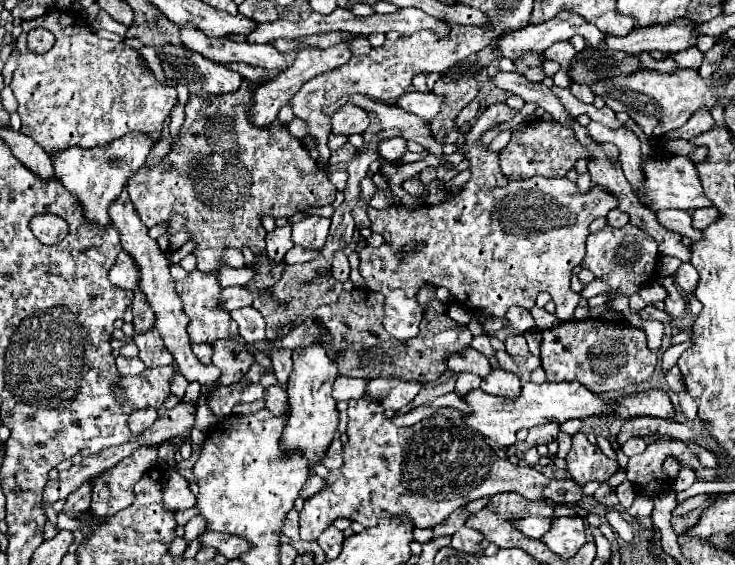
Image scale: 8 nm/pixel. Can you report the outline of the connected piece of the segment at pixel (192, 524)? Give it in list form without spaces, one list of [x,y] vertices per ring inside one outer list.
[[[195,516],[195,518],[191,518],[187,524],[185,524],[185,534],[183,534],[183,538],[185,538],[185,542],[189,544],[191,540],[195,540],[199,534],[203,534],[207,528],[205,528],[205,518],[201,518],[201,516]]]

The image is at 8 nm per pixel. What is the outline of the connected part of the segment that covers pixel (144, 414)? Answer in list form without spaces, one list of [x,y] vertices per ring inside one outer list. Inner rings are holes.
[[[145,408],[145,410],[135,412],[135,414],[129,418],[129,426],[131,426],[133,436],[139,438],[155,420],[157,420],[157,410],[155,410],[155,408]]]

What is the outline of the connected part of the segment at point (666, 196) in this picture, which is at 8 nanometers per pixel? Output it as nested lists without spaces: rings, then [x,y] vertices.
[[[683,156],[665,158],[665,160],[651,160],[643,162],[643,172],[647,178],[647,198],[641,198],[645,206],[651,210],[665,210],[665,208],[679,208],[679,210],[697,210],[711,206],[711,200],[705,196],[697,166]]]

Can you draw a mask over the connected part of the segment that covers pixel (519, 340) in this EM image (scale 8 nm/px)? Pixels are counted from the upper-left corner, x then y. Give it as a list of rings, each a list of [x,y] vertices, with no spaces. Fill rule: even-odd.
[[[515,334],[515,336],[509,336],[505,340],[505,346],[507,346],[507,352],[511,356],[521,356],[521,358],[527,358],[529,356],[529,350],[527,350],[527,342],[523,336]]]

